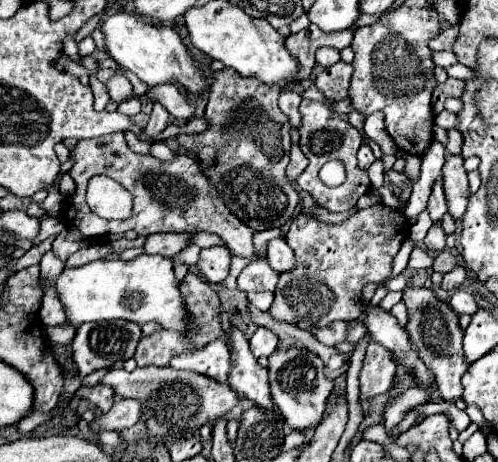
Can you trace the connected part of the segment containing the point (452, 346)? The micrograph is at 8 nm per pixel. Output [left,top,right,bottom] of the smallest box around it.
[402,287,468,401]

